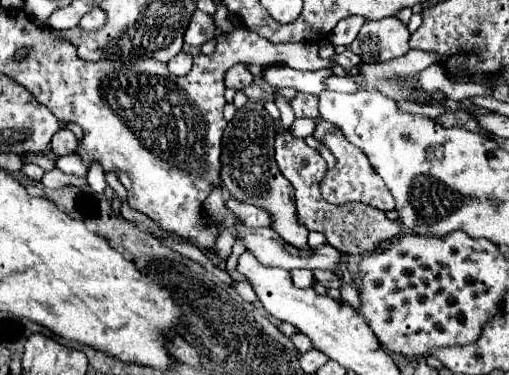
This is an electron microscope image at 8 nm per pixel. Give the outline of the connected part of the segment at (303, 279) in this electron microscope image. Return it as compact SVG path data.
M294 269L292 281L296 281L296 285L300 285L300 287L308 287L314 283L314 273L310 269Z

